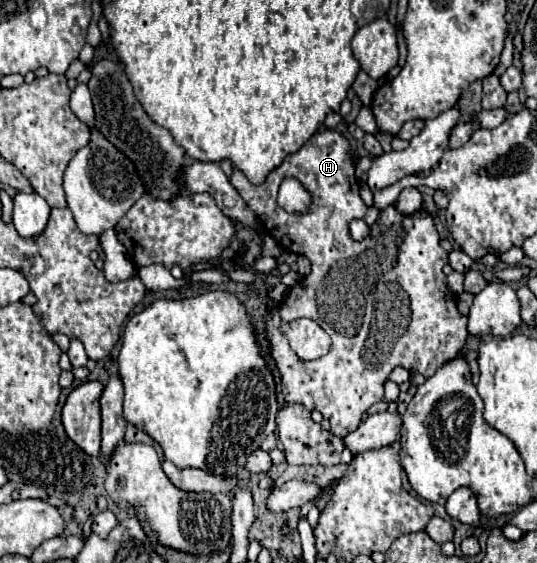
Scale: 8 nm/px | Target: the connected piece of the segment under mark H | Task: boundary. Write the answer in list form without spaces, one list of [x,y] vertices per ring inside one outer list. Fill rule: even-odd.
[[[336,130],[316,132],[298,152],[286,156],[284,162],[278,168],[274,168],[266,182],[260,186],[254,186],[240,170],[234,170],[230,184],[248,204],[248,208],[258,216],[264,228],[272,232],[272,236],[282,248],[302,254],[312,262],[312,272],[302,280],[302,284],[296,284],[288,292],[288,296],[274,310],[274,314],[266,314],[266,340],[270,346],[270,356],[280,372],[284,404],[302,404],[306,410],[320,410],[322,416],[330,420],[330,432],[338,438],[344,438],[346,434],[354,432],[354,428],[358,428],[362,414],[372,404],[384,398],[384,382],[396,366],[416,370],[428,378],[444,362],[452,360],[462,350],[468,338],[468,318],[458,312],[454,294],[448,294],[446,276],[442,272],[444,264],[448,264],[448,252],[438,244],[440,238],[434,228],[432,216],[426,210],[406,216],[398,212],[396,206],[388,206],[382,210],[380,218],[376,220],[376,224],[364,240],[354,242],[350,236],[348,224],[354,218],[364,218],[366,204],[360,198],[360,186],[354,176],[350,144],[342,134],[338,134]],[[286,176],[298,176],[298,180],[312,192],[314,206],[308,214],[288,214],[276,204],[278,186]],[[372,314],[376,338],[368,340],[372,328]],[[304,316],[316,320],[332,338],[330,352],[308,362],[296,358],[294,350],[290,350],[286,336],[280,332],[282,322],[292,322]]]

